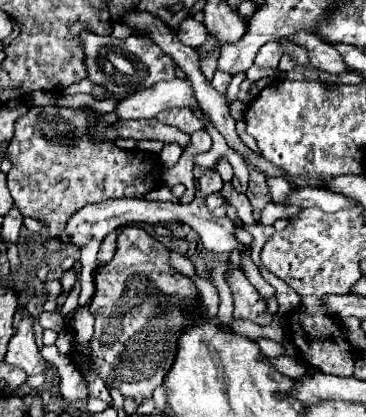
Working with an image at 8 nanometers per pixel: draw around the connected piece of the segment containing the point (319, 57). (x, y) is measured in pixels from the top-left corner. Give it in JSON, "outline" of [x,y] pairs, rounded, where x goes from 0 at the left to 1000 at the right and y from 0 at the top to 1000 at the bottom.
{"outline":[[[811,77],[795,86],[795,96],[806,96],[806,106],[828,106],[839,115],[839,125],[850,125],[850,153],[861,153],[861,163],[899,173],[899,177],[948,177],[954,173],[954,158],[943,153],[937,134],[921,125],[921,115],[872,96],[866,86],[850,86],[844,77]]]}

